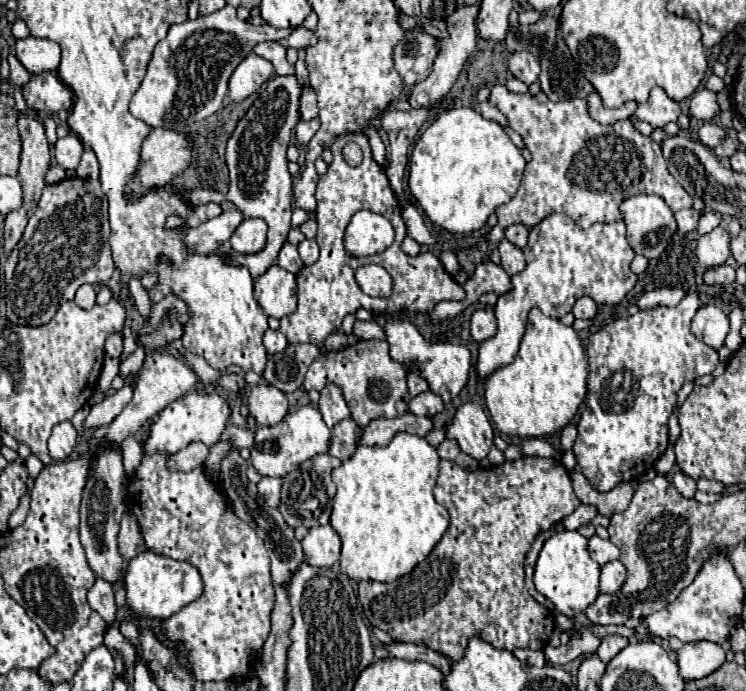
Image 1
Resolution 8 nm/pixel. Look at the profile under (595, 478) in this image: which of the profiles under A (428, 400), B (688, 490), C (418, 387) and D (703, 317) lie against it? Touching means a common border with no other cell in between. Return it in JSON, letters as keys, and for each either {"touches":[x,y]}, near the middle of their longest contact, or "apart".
{"A":"apart","B":"apart","C":"apart","D":{"touches":[695,335]}}

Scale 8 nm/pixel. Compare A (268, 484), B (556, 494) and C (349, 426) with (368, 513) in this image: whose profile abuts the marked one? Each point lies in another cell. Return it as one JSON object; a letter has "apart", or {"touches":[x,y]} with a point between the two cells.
{"A":"apart","B":{"touches":[434,546]},"C":{"touches":[351,455]}}

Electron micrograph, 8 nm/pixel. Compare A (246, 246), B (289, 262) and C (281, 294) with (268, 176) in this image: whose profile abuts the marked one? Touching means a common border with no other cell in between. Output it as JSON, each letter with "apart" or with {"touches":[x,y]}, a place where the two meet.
{"A":{"touches":[266,230]},"B":{"touches":[279,250]},"C":{"touches":[263,272]}}

